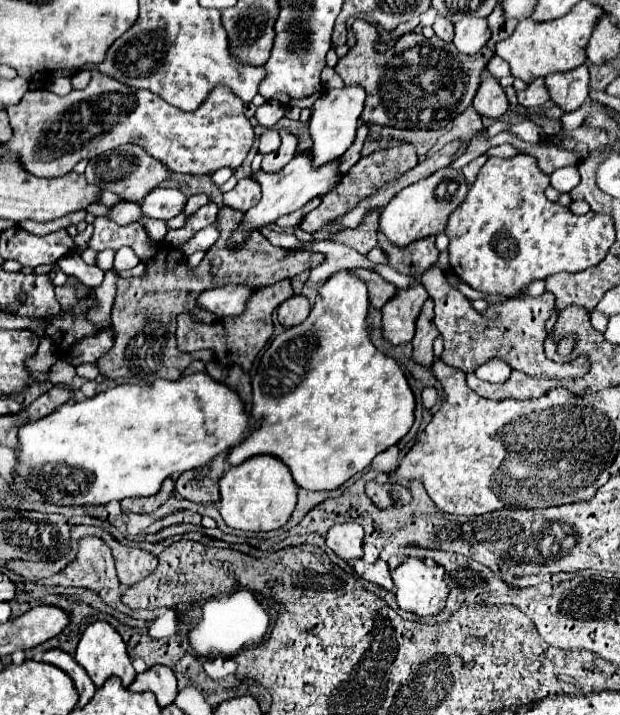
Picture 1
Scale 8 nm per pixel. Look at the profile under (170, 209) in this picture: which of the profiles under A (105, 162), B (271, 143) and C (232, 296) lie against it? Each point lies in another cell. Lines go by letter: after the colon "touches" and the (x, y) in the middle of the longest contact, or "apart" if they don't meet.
A: touches (148, 192)
B: apart
C: apart

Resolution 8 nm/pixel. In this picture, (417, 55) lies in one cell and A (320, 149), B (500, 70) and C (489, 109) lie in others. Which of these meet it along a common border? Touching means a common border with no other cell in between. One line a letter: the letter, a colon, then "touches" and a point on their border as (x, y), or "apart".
A: touches (364, 98)
B: touches (488, 63)
C: touches (478, 88)

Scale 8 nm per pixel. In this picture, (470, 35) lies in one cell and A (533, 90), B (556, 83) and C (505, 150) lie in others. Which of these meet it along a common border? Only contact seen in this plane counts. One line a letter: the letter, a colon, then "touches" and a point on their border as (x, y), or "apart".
A: apart
B: apart
C: apart

